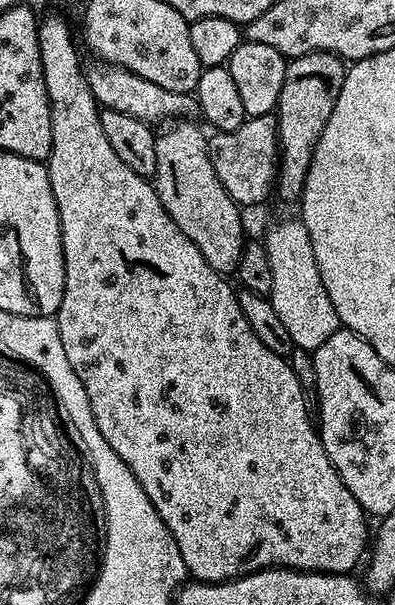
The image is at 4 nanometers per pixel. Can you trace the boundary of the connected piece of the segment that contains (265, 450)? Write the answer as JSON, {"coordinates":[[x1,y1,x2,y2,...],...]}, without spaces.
{"coordinates":[[47,17,37,23,37,34,39,37,37,67,43,72,43,84,51,110,51,152,46,157,45,166,49,173,49,185,53,185,53,201,57,201,57,213,63,234,63,260,65,261,65,289,57,312,57,322,61,333,61,345,69,357,69,365,73,365,77,377,81,377,81,381,85,385,85,393,89,393,89,405,93,405,93,417,97,417,97,429,101,429,101,437,105,437,105,441,109,441,109,449,113,449,113,453,117,453,117,457,121,457,121,461,125,461,125,465,129,465,129,469,133,469,133,477,137,477,141,489,145,489,149,501,153,501,161,521,165,521,169,533,173,533,173,541,177,541,177,549,181,549,181,557,185,561,188,572,198,582,228,583,231,579,240,579,242,575,252,575,254,571,265,571,268,567,288,567,290,571,326,571,328,575,346,575,354,572,353,569,358,565,359,558,361,558,361,563,369,547,369,531,367,535,369,519,363,506,357,501,357,497,353,497,353,493,349,493,349,489,345,489,345,481,341,481,333,461,329,461,329,457,325,453,325,445,319,440,319,432,313,422,312,412,311,415,307,412,308,396,304,392,301,381,297,381,297,373,293,373,290,362,284,356,273,353,273,349,261,345,257,333,253,333,253,329,249,329,249,321,245,321,245,313,241,313,236,288,231,288,223,280,226,278,220,272,212,269,209,261,205,261,205,257,201,257,201,249,197,249,197,245,193,245,193,241,189,241,189,237,185,237,185,233,181,233,181,229,177,229,173,217,169,217,169,213,161,205,159,194,155,192,154,186,148,180,142,179,137,173,133,173,133,169,129,169,129,165,125,165,125,161,121,161,121,157,117,157,113,145,109,145,109,137,105,137,105,129,101,129,101,117,99,116,101,108,89,89,85,63,84,60,79,60,79,47,75,44,75,37,71,33,70,27,57,17]]}

